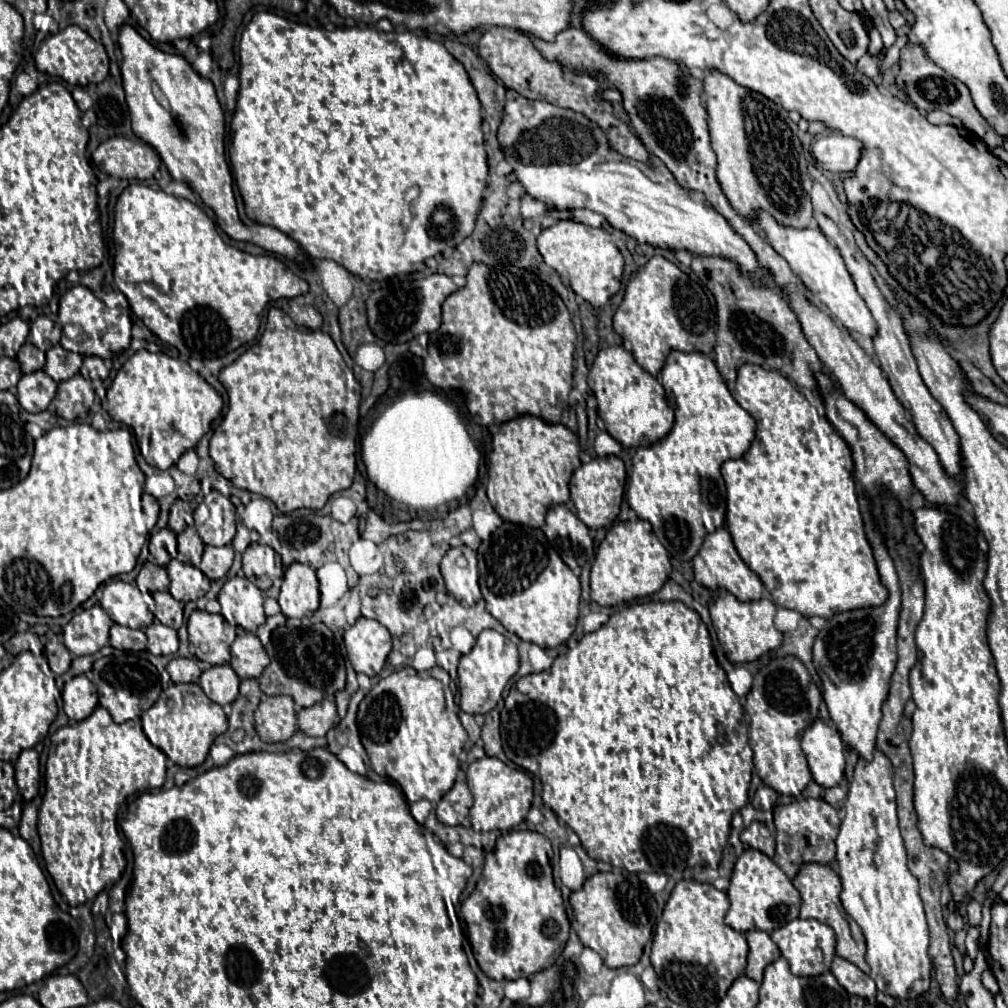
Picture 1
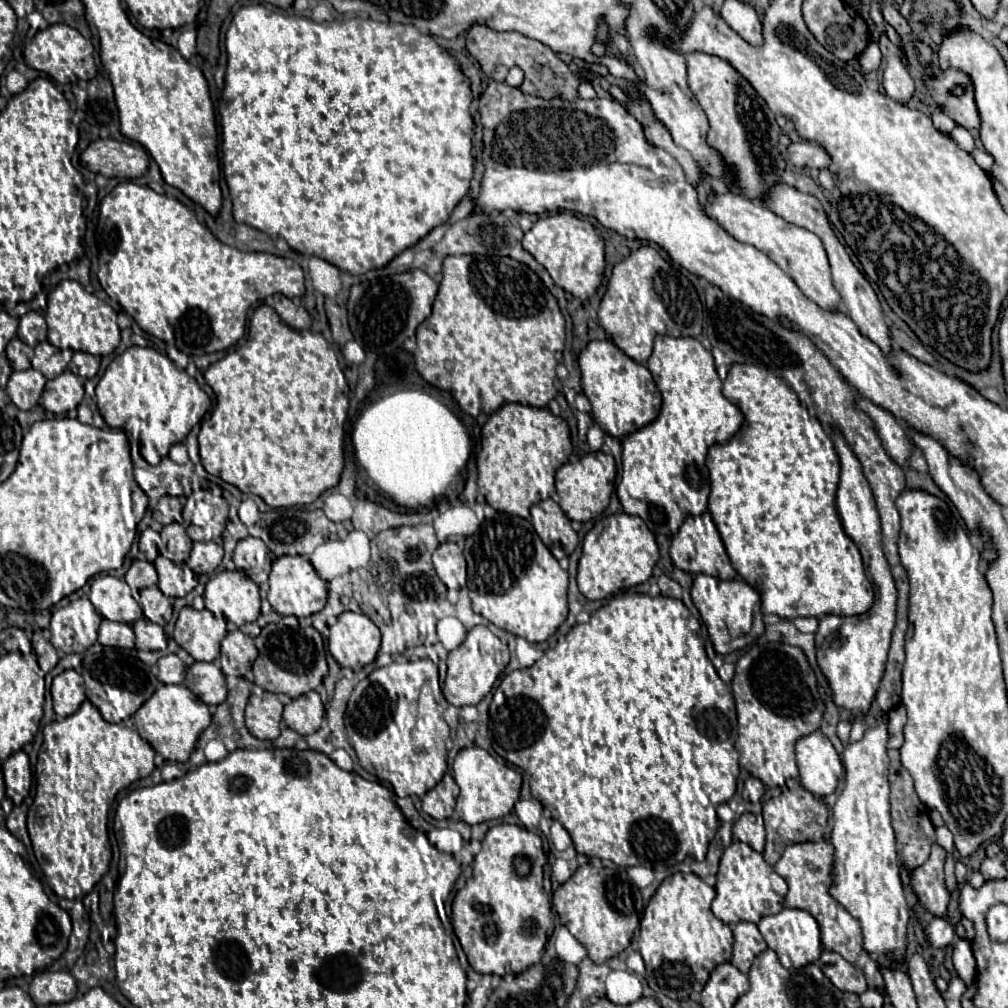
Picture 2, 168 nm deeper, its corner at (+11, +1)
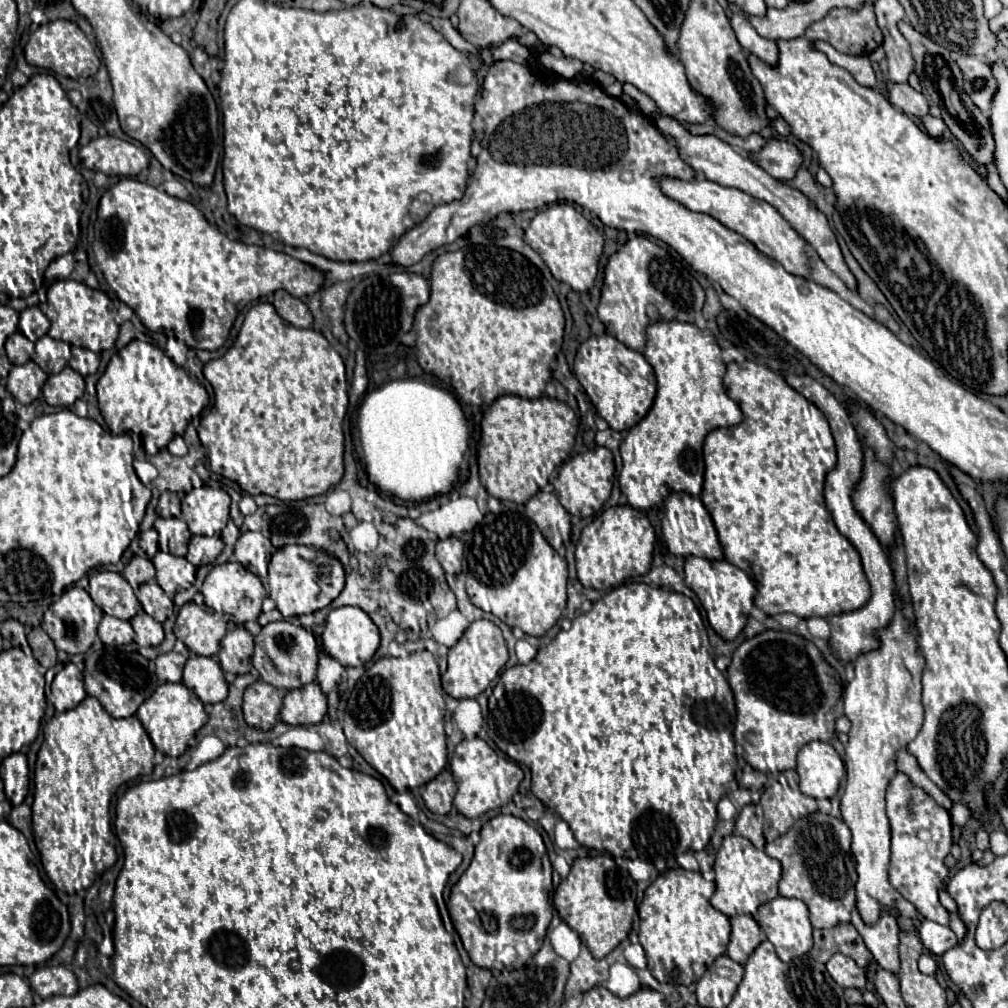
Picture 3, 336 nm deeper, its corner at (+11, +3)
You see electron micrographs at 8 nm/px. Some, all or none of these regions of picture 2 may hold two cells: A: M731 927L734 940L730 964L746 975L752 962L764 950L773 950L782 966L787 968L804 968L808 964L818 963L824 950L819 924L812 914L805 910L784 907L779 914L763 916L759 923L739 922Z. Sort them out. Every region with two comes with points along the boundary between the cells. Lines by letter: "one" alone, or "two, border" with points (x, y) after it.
A: two, border (756, 923), (757, 929), (768, 948)

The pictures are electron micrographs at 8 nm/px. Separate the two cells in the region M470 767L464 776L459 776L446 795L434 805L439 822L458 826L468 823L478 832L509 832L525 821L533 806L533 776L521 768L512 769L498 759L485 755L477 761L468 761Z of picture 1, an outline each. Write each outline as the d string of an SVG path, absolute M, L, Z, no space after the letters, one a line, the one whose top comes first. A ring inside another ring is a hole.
M485 755L477 761L468 761L470 767L463 775L473 796L468 825L478 832L509 832L525 821L529 809L533 806L533 776L521 768L512 769L498 759Z
M459 776L446 795L434 805L439 822L444 825L458 826L468 823L470 807L473 805L473 796L467 785L466 777Z

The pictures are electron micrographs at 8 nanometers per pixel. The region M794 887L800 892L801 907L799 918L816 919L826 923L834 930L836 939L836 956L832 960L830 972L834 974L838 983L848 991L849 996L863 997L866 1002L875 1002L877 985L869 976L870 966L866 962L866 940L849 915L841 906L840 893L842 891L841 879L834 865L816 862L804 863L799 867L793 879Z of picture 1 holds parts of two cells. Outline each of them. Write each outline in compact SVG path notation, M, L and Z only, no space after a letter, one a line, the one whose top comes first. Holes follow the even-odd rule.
M816 862L804 863L799 867L798 873L793 879L793 884L796 890L800 892L802 901L799 918L816 919L829 925L835 933L836 955L851 961L864 973L869 974L871 971L870 966L868 966L865 959L867 951L866 940L859 925L845 913L843 906L841 906L840 893L842 884L834 865Z
M838 955L832 960L830 972L838 983L848 991L849 996L863 997L866 1002L875 1002L877 985L869 974L864 973L854 963Z

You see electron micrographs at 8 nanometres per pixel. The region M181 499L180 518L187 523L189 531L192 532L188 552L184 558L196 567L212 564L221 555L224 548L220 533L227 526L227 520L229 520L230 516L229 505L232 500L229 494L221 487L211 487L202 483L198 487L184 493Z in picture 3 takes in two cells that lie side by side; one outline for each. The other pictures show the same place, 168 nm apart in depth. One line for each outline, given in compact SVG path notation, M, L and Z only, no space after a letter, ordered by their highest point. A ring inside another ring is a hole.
M199 484L181 496L180 518L187 523L192 535L220 534L229 520L229 494L219 486Z
M220 534L213 536L192 535L188 552L184 558L196 567L212 564L221 555L224 548L223 540L220 537Z

